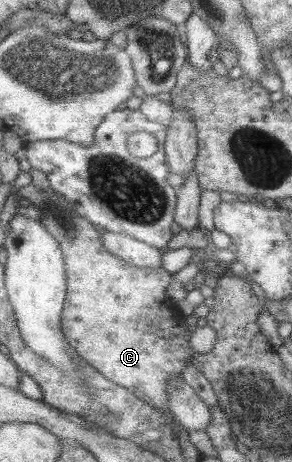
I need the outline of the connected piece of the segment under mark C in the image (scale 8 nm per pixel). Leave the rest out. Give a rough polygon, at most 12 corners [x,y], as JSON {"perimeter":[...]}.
{"perimeter":[[28,184],[67,263],[63,330],[168,409],[195,354],[164,269],[129,265],[60,192]]}

